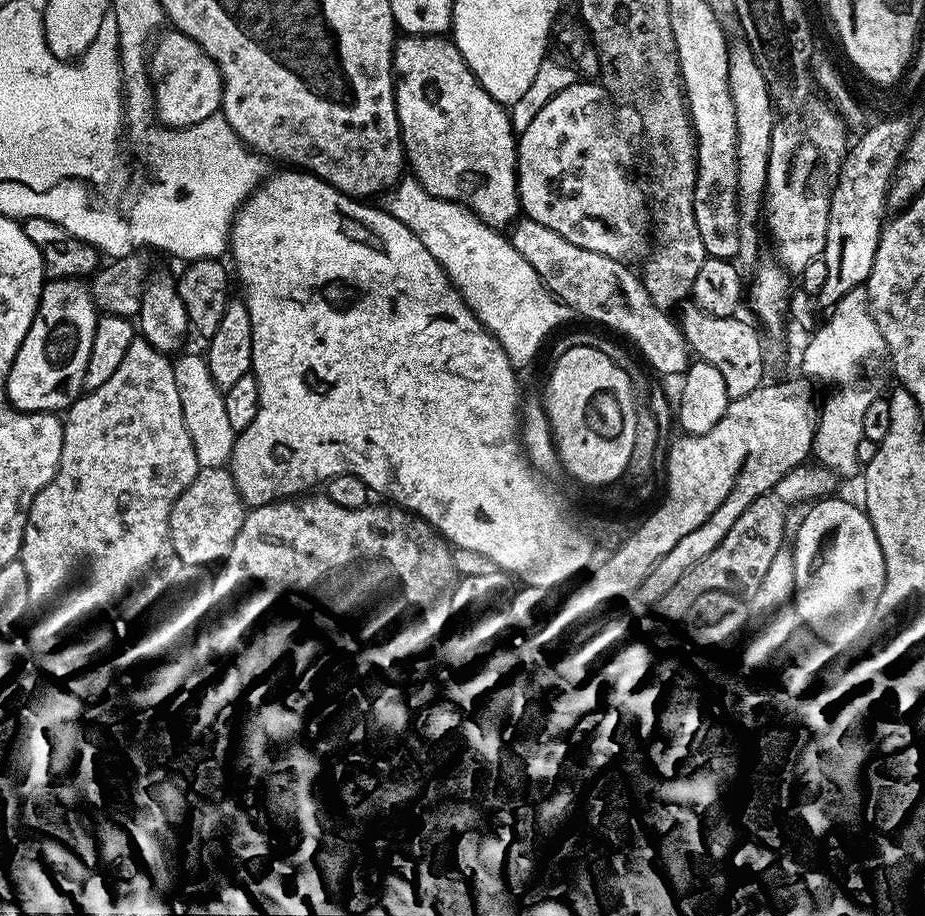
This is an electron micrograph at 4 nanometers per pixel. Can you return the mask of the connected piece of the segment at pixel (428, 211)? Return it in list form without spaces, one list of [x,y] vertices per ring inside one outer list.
[[[415,178],[401,179],[395,188],[387,193],[388,201],[382,204],[384,211],[389,212],[398,222],[409,228],[434,254],[434,258],[444,268],[444,273],[452,280],[452,285],[460,291],[460,295],[468,304],[468,309],[484,323],[484,329],[492,335],[506,350],[513,368],[523,370],[536,356],[536,351],[544,344],[544,339],[555,330],[559,324],[564,324],[574,316],[571,308],[553,296],[550,289],[541,282],[534,266],[514,250],[511,239],[503,231],[488,224],[463,203],[447,200],[441,196],[430,194],[426,186]]]

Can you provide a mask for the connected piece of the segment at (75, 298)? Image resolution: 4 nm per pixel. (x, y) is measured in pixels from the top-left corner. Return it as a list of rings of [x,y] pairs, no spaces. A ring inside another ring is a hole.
[[[49,279],[45,283],[34,322],[8,371],[6,391],[13,408],[60,414],[79,398],[85,391],[86,362],[90,362],[97,315],[91,287],[83,279]]]

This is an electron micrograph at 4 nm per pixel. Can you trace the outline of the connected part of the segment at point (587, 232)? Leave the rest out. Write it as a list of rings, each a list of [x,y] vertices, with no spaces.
[[[577,82],[555,94],[538,111],[530,126],[518,136],[520,203],[527,219],[542,222],[542,226],[550,226],[554,234],[562,234],[562,238],[566,238],[566,242],[574,242],[574,246],[582,246],[606,258],[638,262],[650,250],[650,212],[648,216],[644,192],[631,172],[632,163],[636,160],[636,143],[642,140],[640,114],[635,107],[625,106],[609,92],[600,84]]]

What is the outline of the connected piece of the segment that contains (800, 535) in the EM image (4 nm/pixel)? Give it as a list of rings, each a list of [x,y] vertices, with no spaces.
[[[821,498],[807,509],[796,528],[796,541],[790,544],[794,558],[794,582],[796,583],[796,614],[813,636],[820,636],[826,642],[845,650],[856,644],[868,632],[872,623],[877,623],[878,602],[884,589],[886,566],[882,546],[874,534],[874,526],[863,507],[851,504],[848,500]]]

